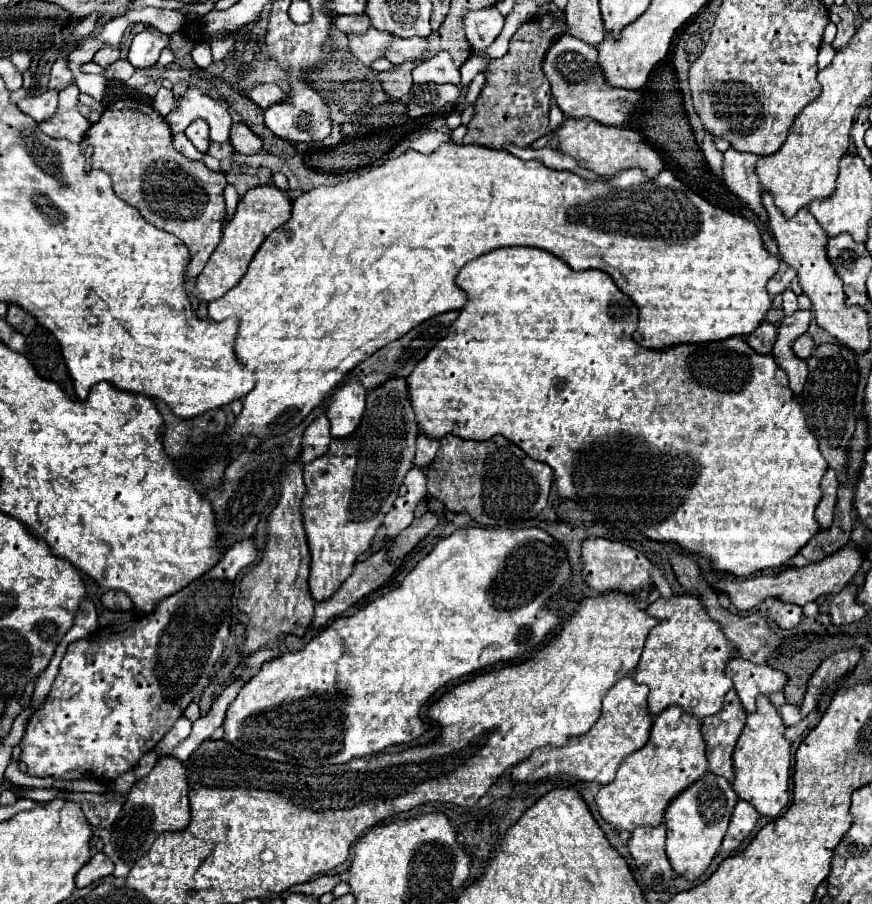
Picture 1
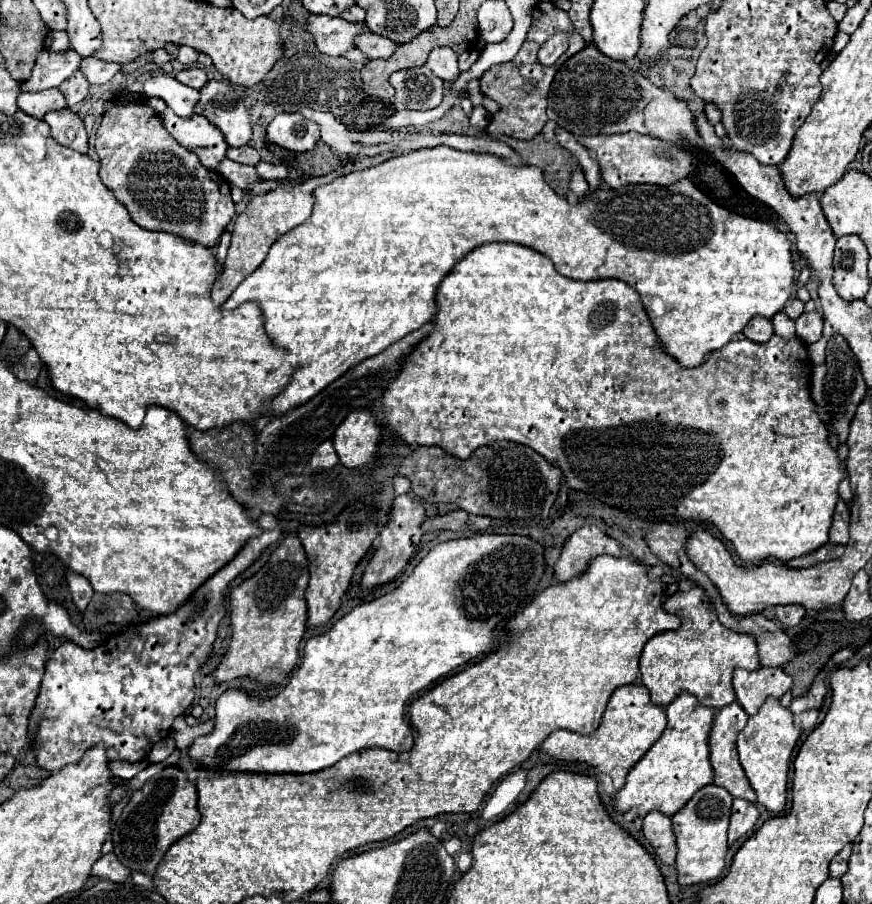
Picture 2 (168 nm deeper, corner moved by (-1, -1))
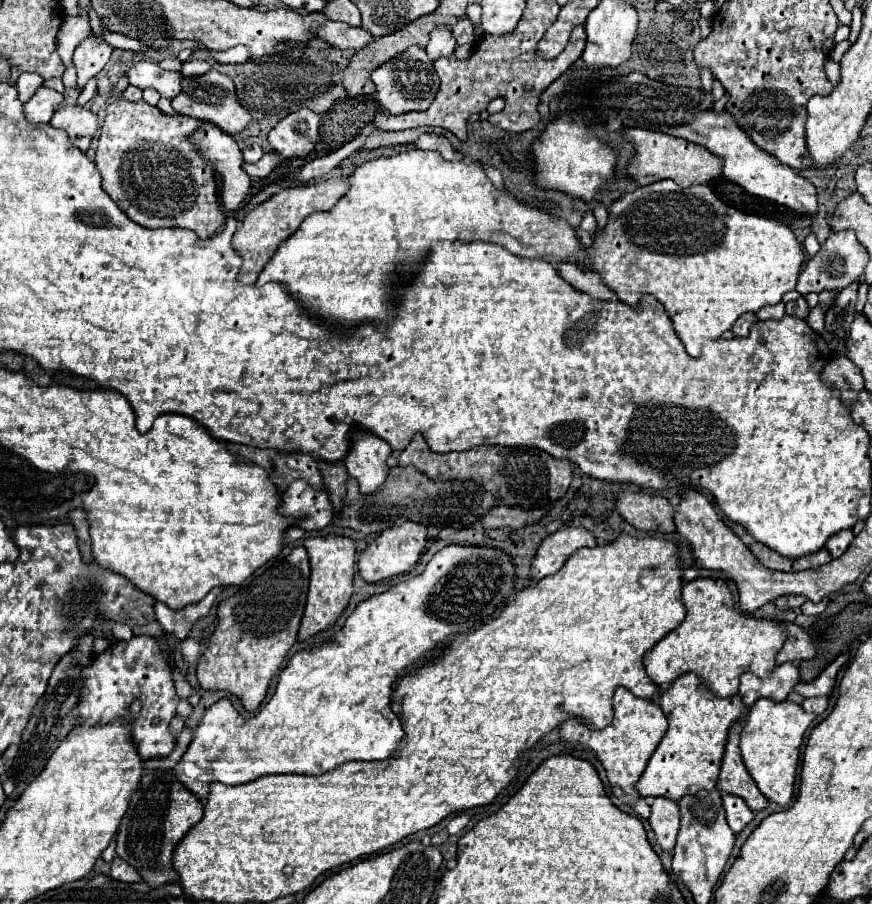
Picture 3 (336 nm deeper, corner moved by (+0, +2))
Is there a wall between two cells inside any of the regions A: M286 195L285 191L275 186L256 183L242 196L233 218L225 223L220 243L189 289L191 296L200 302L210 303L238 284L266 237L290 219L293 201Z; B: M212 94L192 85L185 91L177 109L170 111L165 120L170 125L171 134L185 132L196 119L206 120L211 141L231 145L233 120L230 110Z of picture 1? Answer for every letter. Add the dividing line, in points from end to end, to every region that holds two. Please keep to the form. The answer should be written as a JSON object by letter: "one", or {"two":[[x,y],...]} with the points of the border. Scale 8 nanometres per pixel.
{"A":"one","B":"one"}

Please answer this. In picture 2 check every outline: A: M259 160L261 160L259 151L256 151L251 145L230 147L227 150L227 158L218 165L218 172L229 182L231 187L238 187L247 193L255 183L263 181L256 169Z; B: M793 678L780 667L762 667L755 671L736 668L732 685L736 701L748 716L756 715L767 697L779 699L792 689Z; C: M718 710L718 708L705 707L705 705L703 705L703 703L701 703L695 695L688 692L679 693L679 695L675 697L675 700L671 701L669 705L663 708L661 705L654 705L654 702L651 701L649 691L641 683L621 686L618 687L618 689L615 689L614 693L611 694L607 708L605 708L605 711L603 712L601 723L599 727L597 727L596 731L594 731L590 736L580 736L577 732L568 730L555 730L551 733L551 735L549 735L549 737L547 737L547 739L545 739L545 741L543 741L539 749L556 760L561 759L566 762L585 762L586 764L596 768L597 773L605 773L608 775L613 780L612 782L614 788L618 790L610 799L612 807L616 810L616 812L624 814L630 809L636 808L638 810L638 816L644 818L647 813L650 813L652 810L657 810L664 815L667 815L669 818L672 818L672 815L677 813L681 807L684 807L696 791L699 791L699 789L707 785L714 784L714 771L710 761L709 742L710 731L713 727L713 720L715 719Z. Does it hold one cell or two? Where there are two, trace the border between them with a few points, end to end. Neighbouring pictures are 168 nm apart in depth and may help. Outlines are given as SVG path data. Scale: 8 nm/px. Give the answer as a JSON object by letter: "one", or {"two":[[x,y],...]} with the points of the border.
{"A":{"two":[[227,158],[241,163],[255,166]]},"B":"one","C":{"two":[[664,708],[667,719],[664,729],[644,755],[628,771],[624,785],[618,790]]}}

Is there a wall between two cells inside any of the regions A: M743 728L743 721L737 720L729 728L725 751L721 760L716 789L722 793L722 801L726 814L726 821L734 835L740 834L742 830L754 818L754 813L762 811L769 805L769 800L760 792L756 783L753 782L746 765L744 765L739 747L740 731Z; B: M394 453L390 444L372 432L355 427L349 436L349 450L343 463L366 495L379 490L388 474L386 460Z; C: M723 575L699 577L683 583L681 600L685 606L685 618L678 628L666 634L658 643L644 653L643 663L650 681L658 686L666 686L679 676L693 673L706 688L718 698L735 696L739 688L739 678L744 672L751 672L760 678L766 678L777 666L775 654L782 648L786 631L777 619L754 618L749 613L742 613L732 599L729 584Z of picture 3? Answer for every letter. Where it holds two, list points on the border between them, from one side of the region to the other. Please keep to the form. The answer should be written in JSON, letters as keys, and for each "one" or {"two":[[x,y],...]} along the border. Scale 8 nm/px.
{"A":{"two":[[722,793],[727,792],[739,795],[754,812]]},"B":"one","C":"one"}

